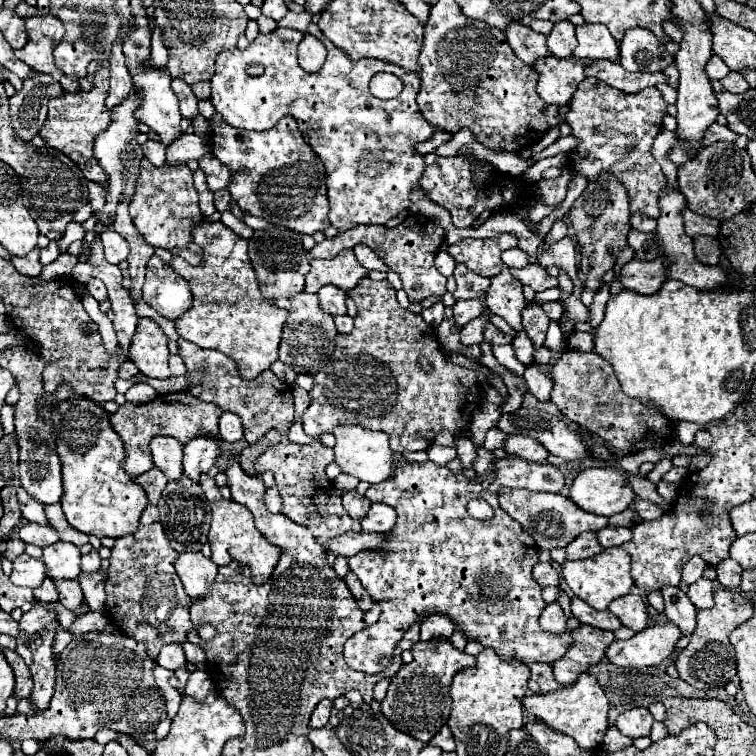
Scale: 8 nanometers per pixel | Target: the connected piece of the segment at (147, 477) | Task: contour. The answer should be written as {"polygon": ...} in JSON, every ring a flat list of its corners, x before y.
{"polygon":[[153,467,153,469,149,469,147,473,135,477,135,483,145,489,145,493,147,493,147,497,149,497,149,503,155,505,155,503,159,501,161,493,163,493,165,485,167,485,167,477,163,477,163,473,159,473,159,469]]}

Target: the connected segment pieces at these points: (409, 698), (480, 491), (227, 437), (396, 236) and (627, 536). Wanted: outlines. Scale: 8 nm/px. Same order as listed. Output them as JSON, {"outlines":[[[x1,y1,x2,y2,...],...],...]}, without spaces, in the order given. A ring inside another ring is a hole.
{"outlines":[[[435,639,435,641,419,641,411,649,413,663,403,665,399,673,393,677,389,691,385,699,381,701,383,715,391,721,391,725,423,743,429,743,429,739,445,725,449,711,451,711,451,697,449,687,453,683,453,677,465,669,475,665,475,657,467,655,465,651,457,651,449,639]],[[507,455,503,459,495,458,492,470,495,473,493,493,481,487,483,479,479,477,469,479,465,475,455,475,445,465,437,465,433,461,425,461,425,463,401,461,393,469,391,479,371,485,367,489,365,497,371,503,385,503,393,507,397,513,397,521,393,529,387,533,387,541,383,541,377,549,369,549,365,553,359,553,347,559,349,571,357,575,357,579,361,581,363,589,371,595,371,599,375,603,381,603,379,621,345,641,343,655,349,667,367,675,385,671,391,663,393,649,401,641,403,633,413,623,419,623,429,615,447,615,455,623,455,627,465,633,467,641,473,639,473,641,479,641,483,647,495,649,495,653,503,661,519,659,523,663,533,663,533,661,555,663,559,657,567,653,571,645,569,631,555,635,539,627,539,615,547,605,541,597,541,585,535,583,531,575,533,565,539,561,539,547,535,545,535,539,519,525,519,521,513,521,509,515,503,513,497,501,499,487,559,493,565,485,565,477,559,467,553,467,549,463,527,463,513,455],[477,497,485,499,493,507,495,519,481,521,481,519,473,519,467,513,467,503]],[[223,413,219,419,219,435,223,441,239,441,243,439,243,425,235,413]],[[397,225,395,229,359,227,359,229,351,229,347,233,337,233,333,239,323,239,309,251,309,255,311,255,311,259,333,259,343,249,351,249,351,247,363,243,363,245,371,247,379,257,383,257,383,261,389,265,389,269,401,277,403,289,405,289,409,301,421,303,423,299,427,299,431,295,441,297,447,291,447,287,445,287,447,279,437,271,437,267,433,263,437,251,443,245,445,235,447,235,447,231,437,225]],[[605,527,597,533,601,547,619,547,631,541,631,529,627,527]]]}

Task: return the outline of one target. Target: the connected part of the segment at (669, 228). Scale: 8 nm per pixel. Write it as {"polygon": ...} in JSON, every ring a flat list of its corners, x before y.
{"polygon":[[667,187,663,193,661,193,661,199,659,199,659,205,661,205,661,217,657,219,657,235,659,235,659,241,661,245,665,247,665,255,669,257,671,265,669,265,669,277,671,279,679,279,683,281,685,285,691,285,695,289,725,289,729,287,729,279,725,275,725,271,715,265,705,265,705,263,699,263,699,259,695,257,693,253,693,239,689,235,685,235,685,229,683,229,683,219,681,219,681,211,687,207,687,201,683,199,681,191,673,189,673,187]]}

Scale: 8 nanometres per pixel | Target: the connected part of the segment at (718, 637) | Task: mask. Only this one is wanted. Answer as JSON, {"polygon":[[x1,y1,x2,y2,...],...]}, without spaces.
{"polygon":[[719,589,713,597,715,605,711,609,697,611,697,629,693,631,689,645,675,659,679,677,705,691,711,687,725,687,737,675,737,659,733,645,729,643,729,633,753,617,753,605,739,595,739,591]]}

